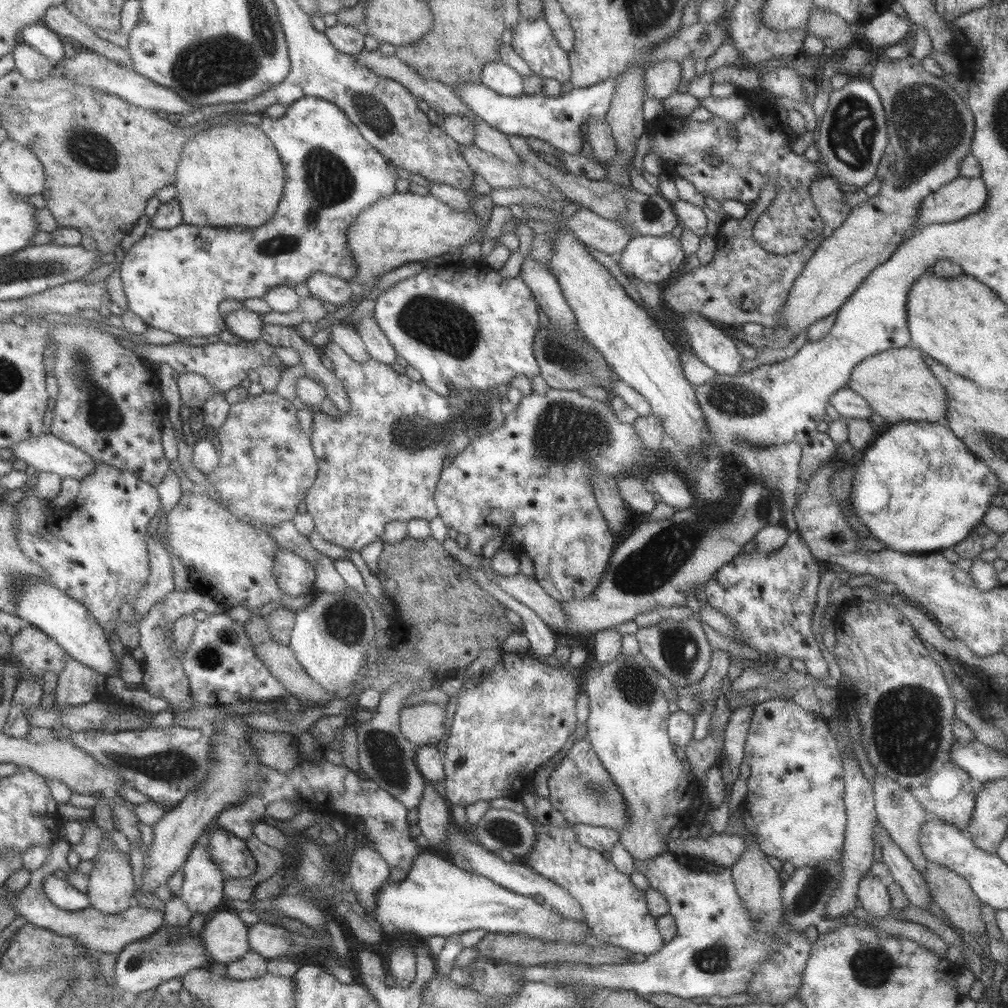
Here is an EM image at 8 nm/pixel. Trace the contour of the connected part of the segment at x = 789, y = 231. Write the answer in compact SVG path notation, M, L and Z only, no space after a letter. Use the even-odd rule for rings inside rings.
M769 108L763 110L763 114L748 110L737 122L725 122L713 115L703 122L679 118L679 124L665 124L657 118L647 122L645 140L650 144L650 152L661 157L665 174L683 177L697 192L703 196L707 194L716 201L731 199L751 204L757 200L762 184L768 179L776 180L779 184L789 184L791 200L785 204L799 206L803 208L803 212L777 216L781 224L773 224L773 230L769 234L763 234L763 242L767 244L764 250L767 254L789 255L805 247L823 229L823 224L817 224L820 216L809 188L811 182L817 178L821 164L819 160L810 162L803 154L791 151L793 139L780 124L775 116L775 109L774 114L771 114ZM729 130L737 132L737 137L729 137Z

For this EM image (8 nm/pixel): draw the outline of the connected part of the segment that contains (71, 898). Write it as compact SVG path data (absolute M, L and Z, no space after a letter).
M49 873L42 878L42 889L46 897L57 908L66 911L78 911L90 906L86 894L75 890L60 873Z

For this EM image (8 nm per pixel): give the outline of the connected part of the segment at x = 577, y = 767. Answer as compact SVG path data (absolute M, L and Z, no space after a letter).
M584 738L570 740L563 754L565 756L547 778L550 805L558 810L568 823L612 828L620 833L628 824L626 802L605 768L601 766L591 744Z

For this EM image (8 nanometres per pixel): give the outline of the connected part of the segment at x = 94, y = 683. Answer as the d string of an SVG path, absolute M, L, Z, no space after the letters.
M67 659L56 678L54 706L63 709L95 700L95 696L104 689L104 680L105 676L100 672L78 660Z

